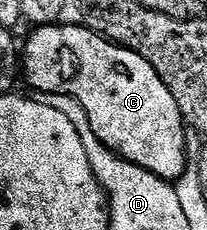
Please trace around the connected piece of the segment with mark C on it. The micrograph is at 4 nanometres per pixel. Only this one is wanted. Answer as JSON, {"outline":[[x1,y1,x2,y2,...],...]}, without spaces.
{"outline":[[55,22,33,29,34,33,24,40,24,80,27,80,38,94,51,92,70,96,88,114,88,122,117,156,156,174,161,180,178,182,186,172,186,132,188,125,182,118,182,111,176,106,176,98,168,86,156,74,156,70,140,54,114,44,105,36,99,36,91,28,78,24]]}

